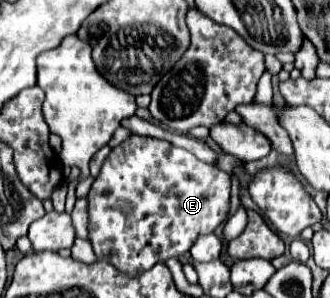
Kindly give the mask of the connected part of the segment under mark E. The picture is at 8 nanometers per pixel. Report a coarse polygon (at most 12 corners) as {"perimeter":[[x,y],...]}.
{"perimeter":[[131,135],[89,191],[99,261],[139,275],[229,219],[229,173]]}

